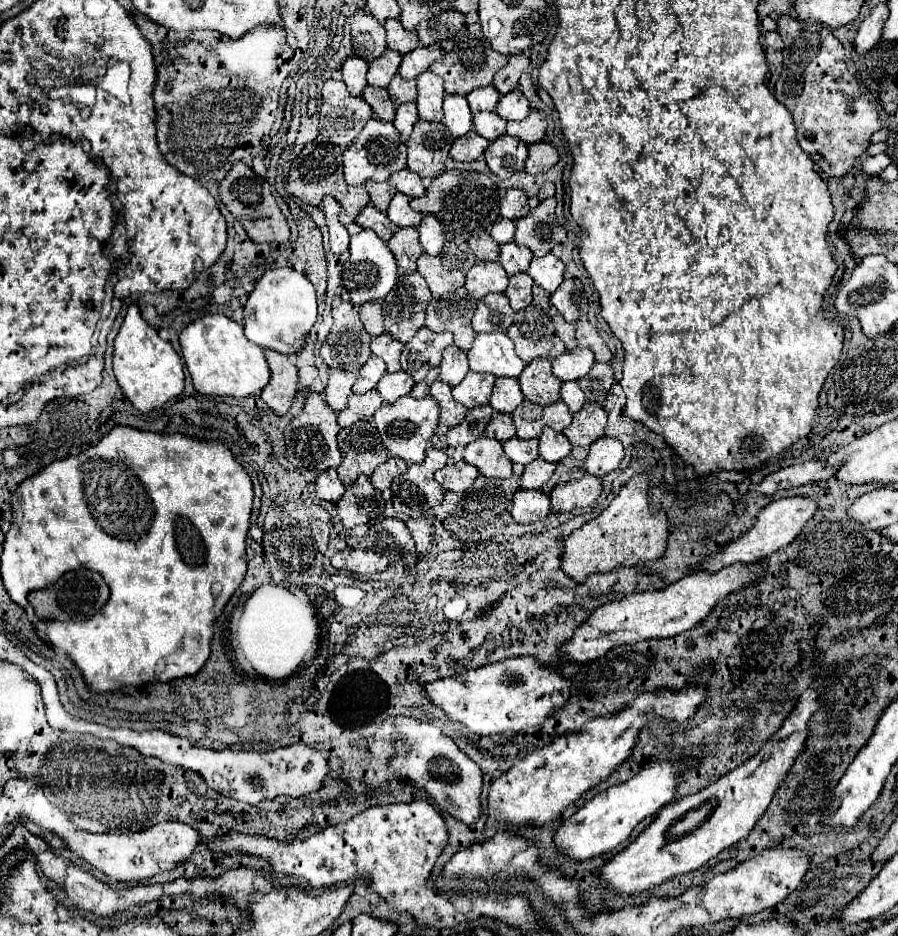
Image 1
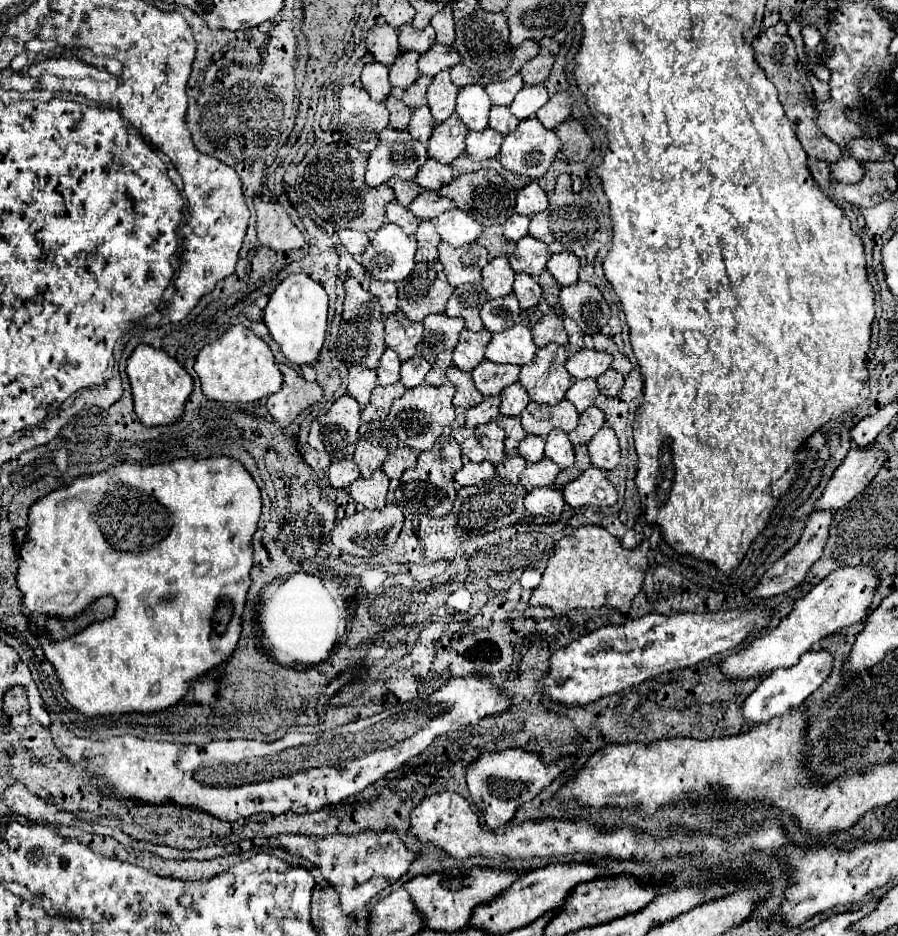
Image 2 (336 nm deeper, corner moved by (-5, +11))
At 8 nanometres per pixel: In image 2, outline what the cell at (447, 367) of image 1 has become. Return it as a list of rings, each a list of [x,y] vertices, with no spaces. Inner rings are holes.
[[[464,328],[460,332],[460,340],[454,348],[454,364],[464,372],[474,370],[476,364],[480,364],[484,360],[484,350],[486,350],[490,336],[492,334],[488,330],[470,332]]]

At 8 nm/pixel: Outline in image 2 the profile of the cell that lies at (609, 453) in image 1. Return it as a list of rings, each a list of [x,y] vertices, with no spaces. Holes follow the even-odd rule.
[[[604,426],[598,434],[594,434],[588,442],[588,452],[596,468],[612,470],[620,460],[620,446],[614,430],[610,426]]]

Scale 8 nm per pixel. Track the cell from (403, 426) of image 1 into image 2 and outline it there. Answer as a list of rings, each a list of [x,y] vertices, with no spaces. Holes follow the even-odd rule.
[[[442,384],[442,386],[416,386],[406,390],[406,394],[402,398],[398,398],[388,414],[388,420],[392,422],[398,438],[410,446],[412,450],[424,452],[430,450],[430,446],[438,440],[438,436],[444,432],[444,428],[448,428],[456,414],[454,414],[454,406],[452,406],[452,398],[454,398],[454,386],[452,384]]]

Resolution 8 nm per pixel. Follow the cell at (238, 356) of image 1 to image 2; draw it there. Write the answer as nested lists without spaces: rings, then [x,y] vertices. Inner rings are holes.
[[[242,324],[230,326],[220,338],[204,346],[198,356],[194,370],[200,378],[202,392],[210,400],[218,402],[256,402],[280,390],[282,374],[272,356],[272,350],[260,340],[250,328]]]

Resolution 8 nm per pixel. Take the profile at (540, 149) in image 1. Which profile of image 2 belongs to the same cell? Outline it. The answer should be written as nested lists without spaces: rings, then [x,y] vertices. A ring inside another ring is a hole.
[[[566,120],[560,126],[554,128],[562,142],[560,156],[566,156],[568,160],[582,160],[592,150],[592,140],[582,130],[582,126],[576,120]]]

